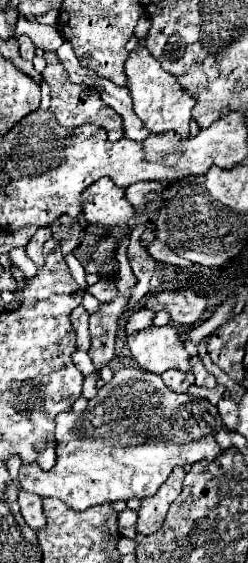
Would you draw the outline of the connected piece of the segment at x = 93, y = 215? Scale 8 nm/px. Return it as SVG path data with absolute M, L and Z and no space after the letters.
M101 179L89 185L81 193L81 203L83 219L91 225L99 225L105 229L125 225L135 215L133 207L123 197L123 189L117 189L109 179Z

